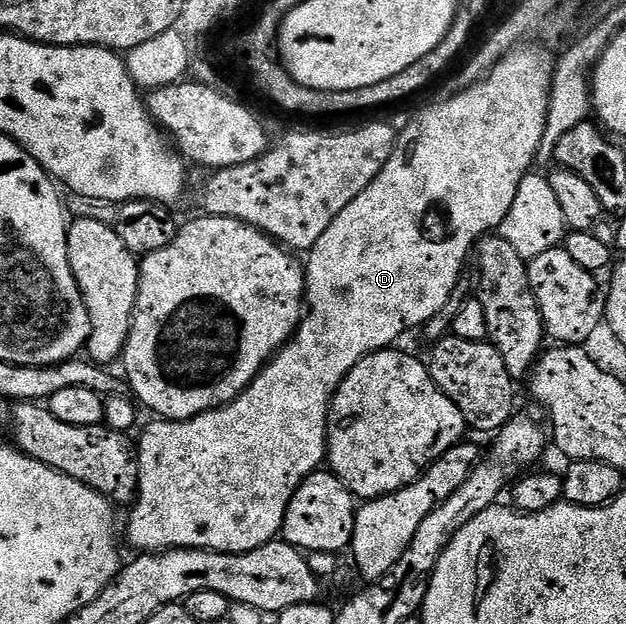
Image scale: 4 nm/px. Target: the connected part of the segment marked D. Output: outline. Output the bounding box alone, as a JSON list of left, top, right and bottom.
[127,52,556,554]

